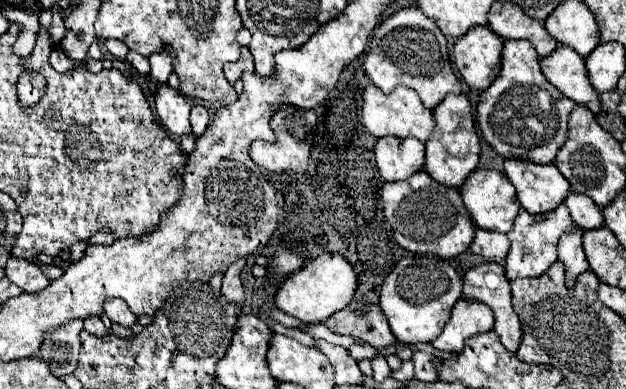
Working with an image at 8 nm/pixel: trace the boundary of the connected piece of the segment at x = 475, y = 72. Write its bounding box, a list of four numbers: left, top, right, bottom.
[454,26,504,90]

